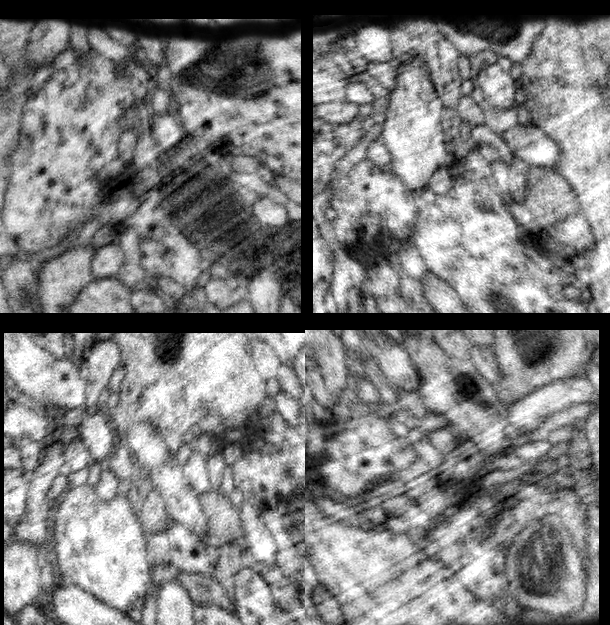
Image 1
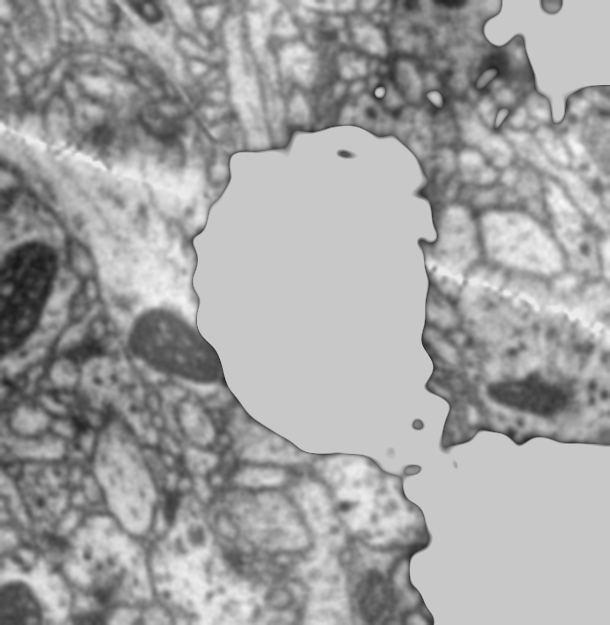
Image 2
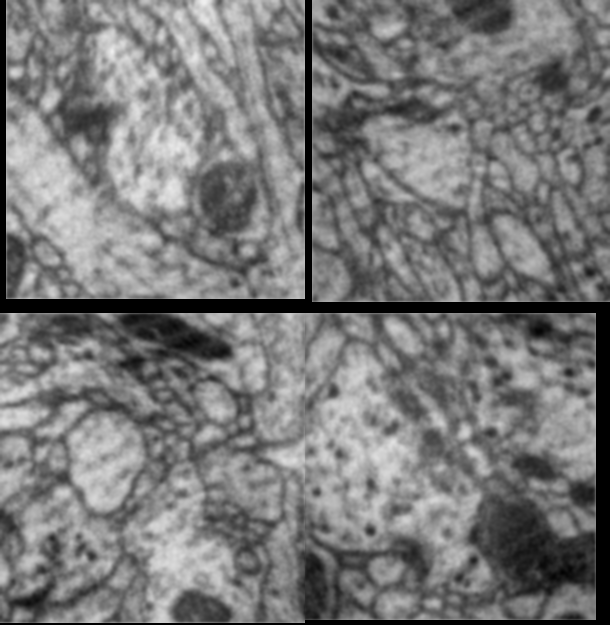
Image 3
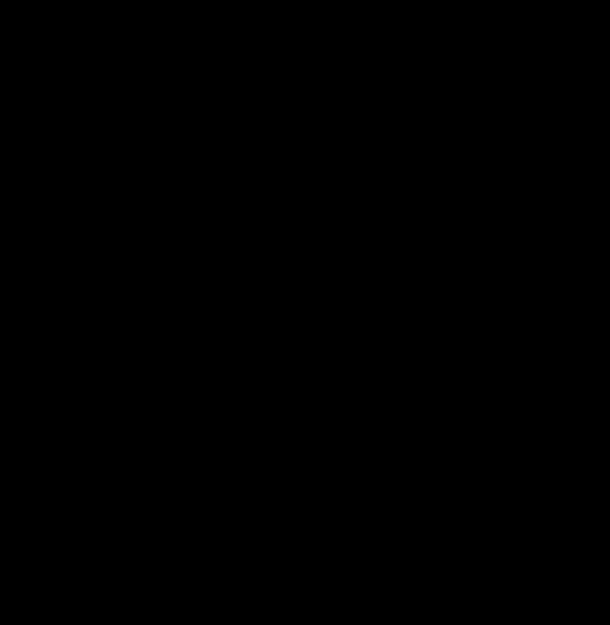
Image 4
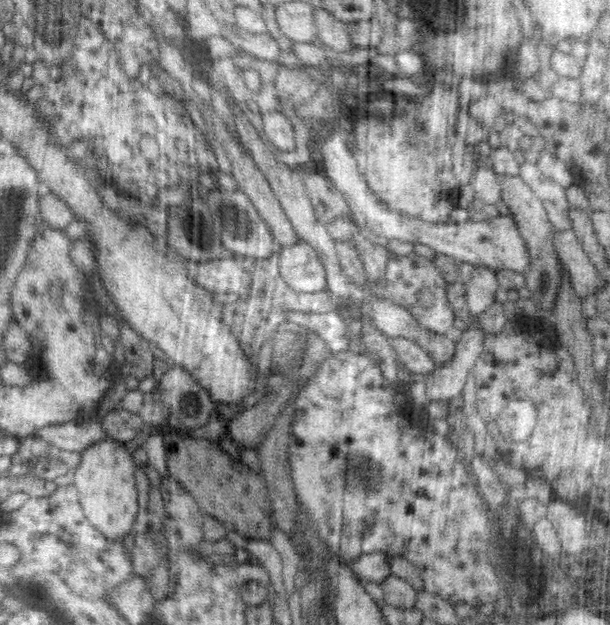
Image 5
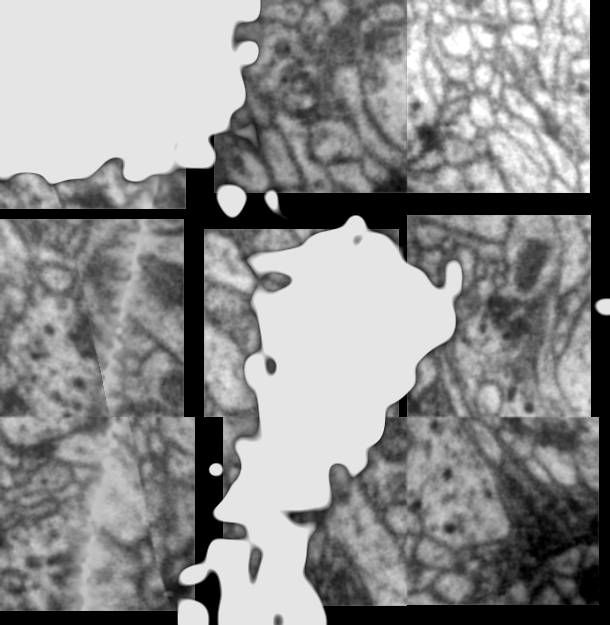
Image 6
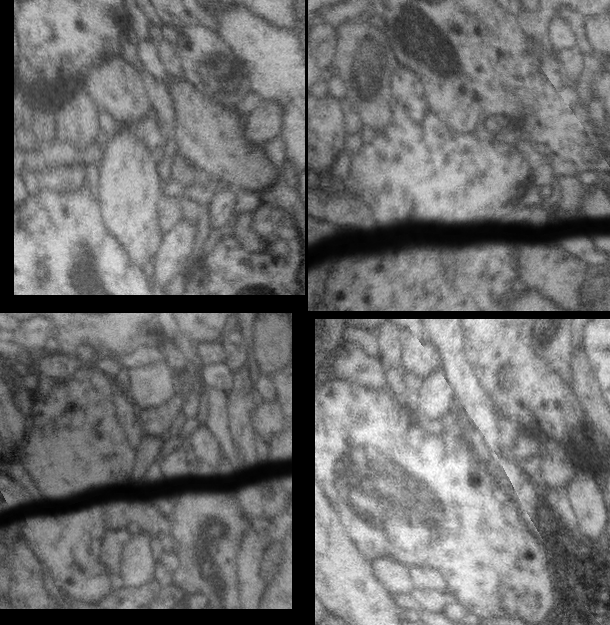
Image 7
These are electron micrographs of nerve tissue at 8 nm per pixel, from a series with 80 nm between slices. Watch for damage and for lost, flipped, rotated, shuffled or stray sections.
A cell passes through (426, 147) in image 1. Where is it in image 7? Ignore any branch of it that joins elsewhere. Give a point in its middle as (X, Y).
(129, 192)

